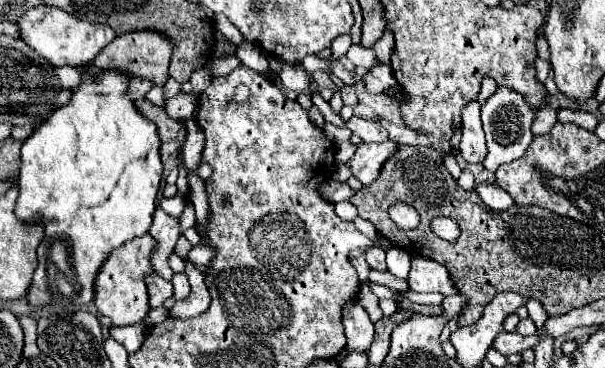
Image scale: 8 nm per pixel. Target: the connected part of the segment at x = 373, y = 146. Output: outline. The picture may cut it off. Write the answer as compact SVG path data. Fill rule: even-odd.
M392 139L382 143L360 143L354 157L348 161L348 165L352 167L352 175L360 179L362 185L370 185L380 175L384 161L388 161L388 157L396 153L396 149L398 143Z

